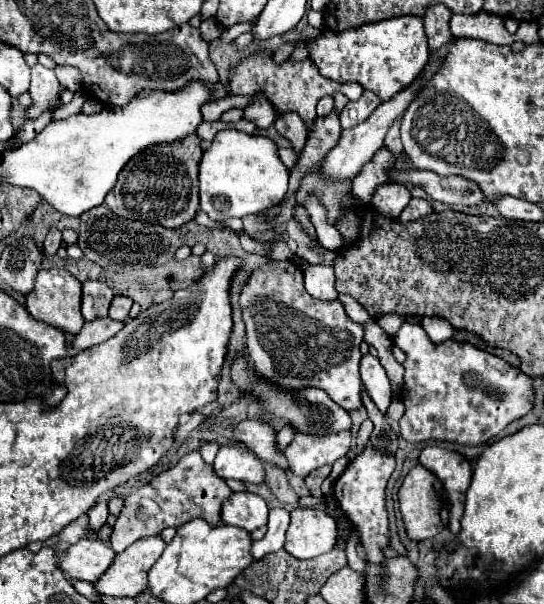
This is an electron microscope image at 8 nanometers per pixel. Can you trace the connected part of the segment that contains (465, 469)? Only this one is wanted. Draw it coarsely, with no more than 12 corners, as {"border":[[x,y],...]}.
{"border":[[423,448],[419,462],[445,486],[457,536],[473,468],[465,456]]}

